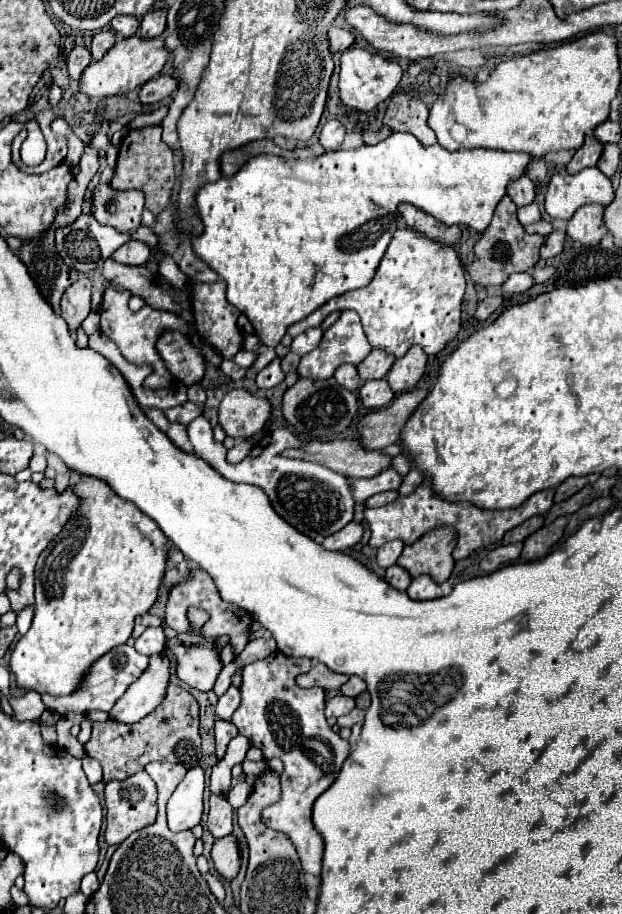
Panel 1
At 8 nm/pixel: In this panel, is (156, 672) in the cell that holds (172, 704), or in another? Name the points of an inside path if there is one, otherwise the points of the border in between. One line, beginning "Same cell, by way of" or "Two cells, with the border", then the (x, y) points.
Two cells, with the border (109, 720), (126, 724), (137, 723), (137, 721), (152, 713), (155, 707), (163, 701), (170, 684)

